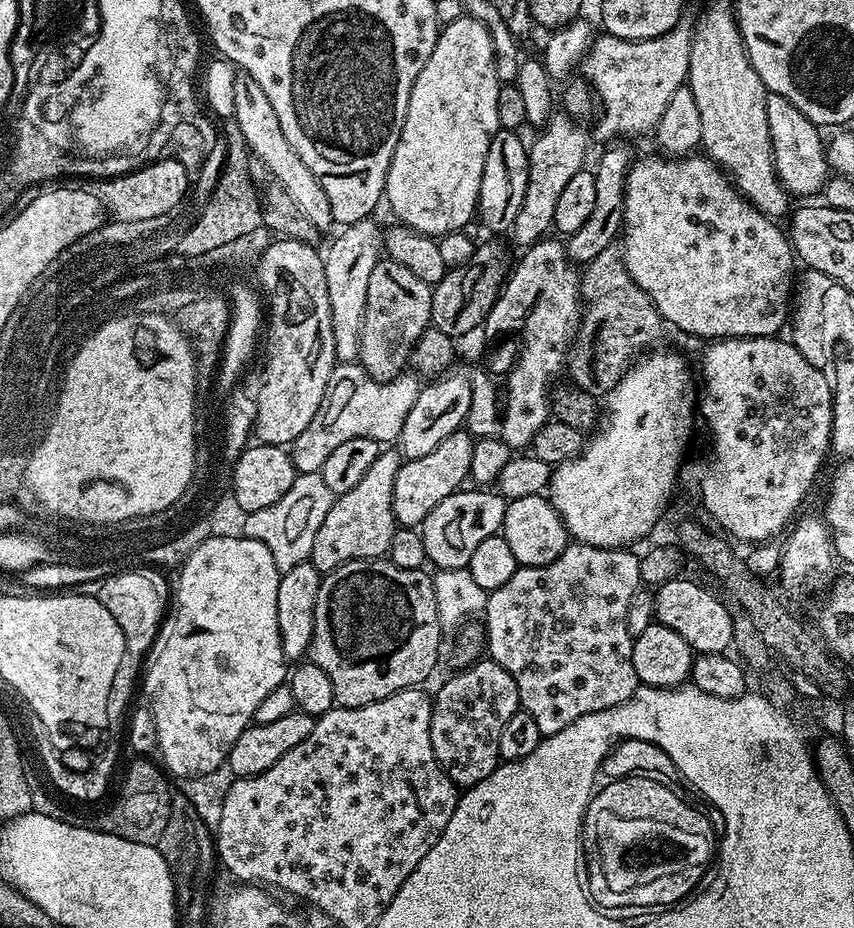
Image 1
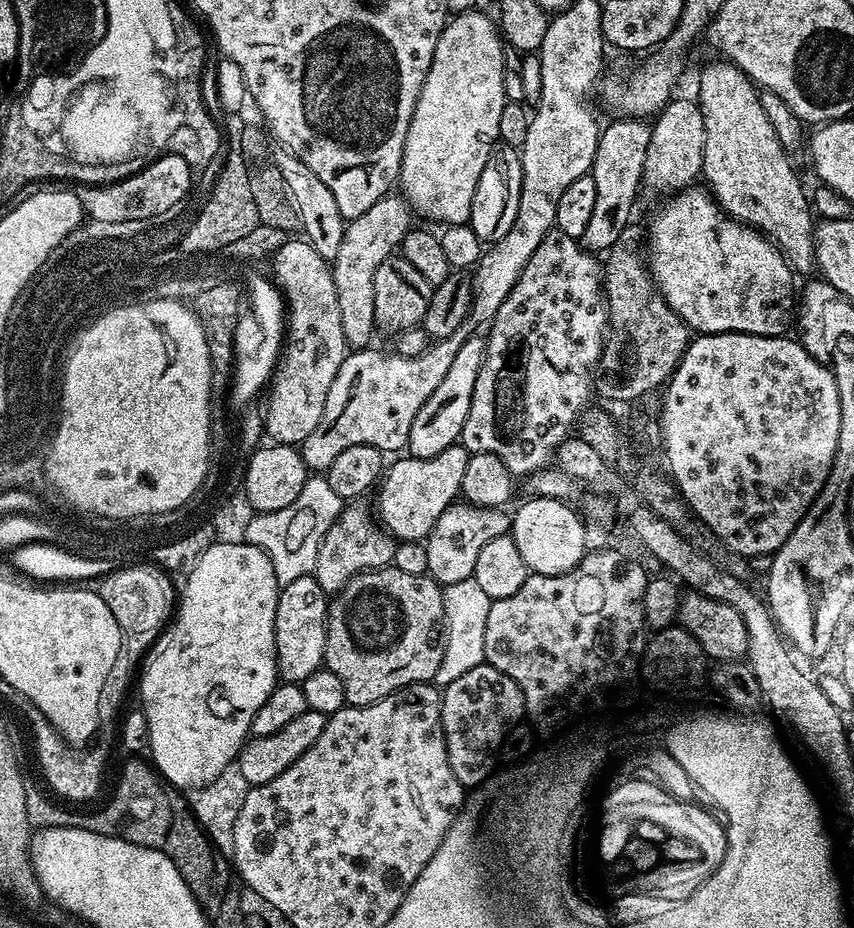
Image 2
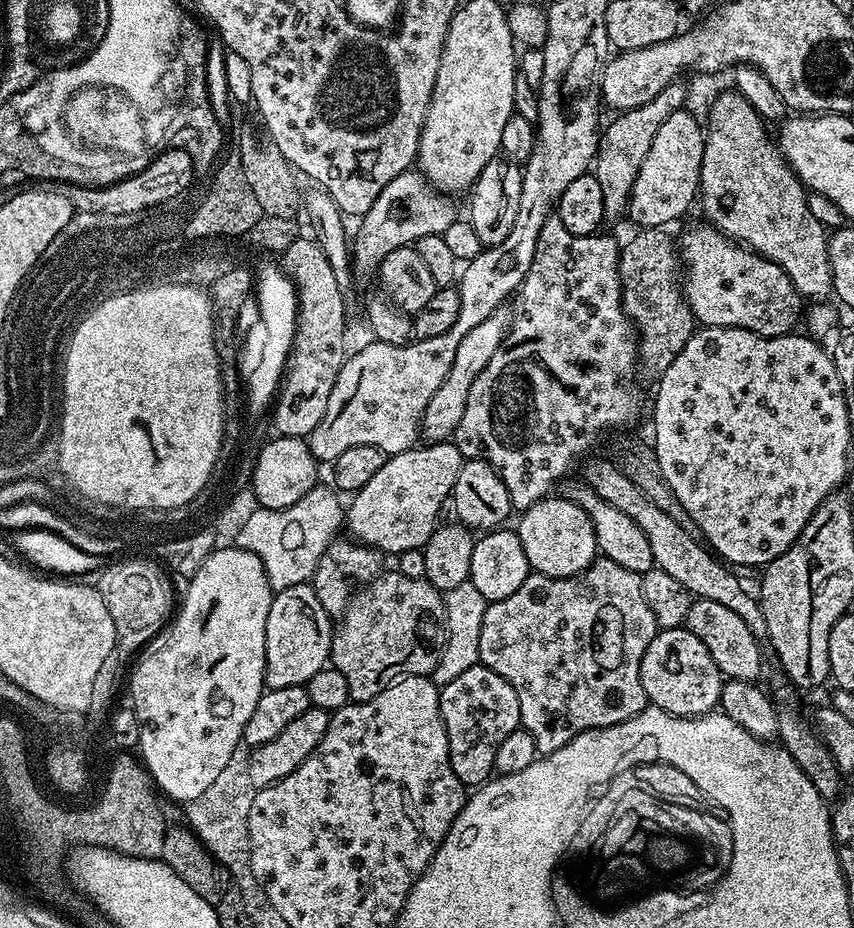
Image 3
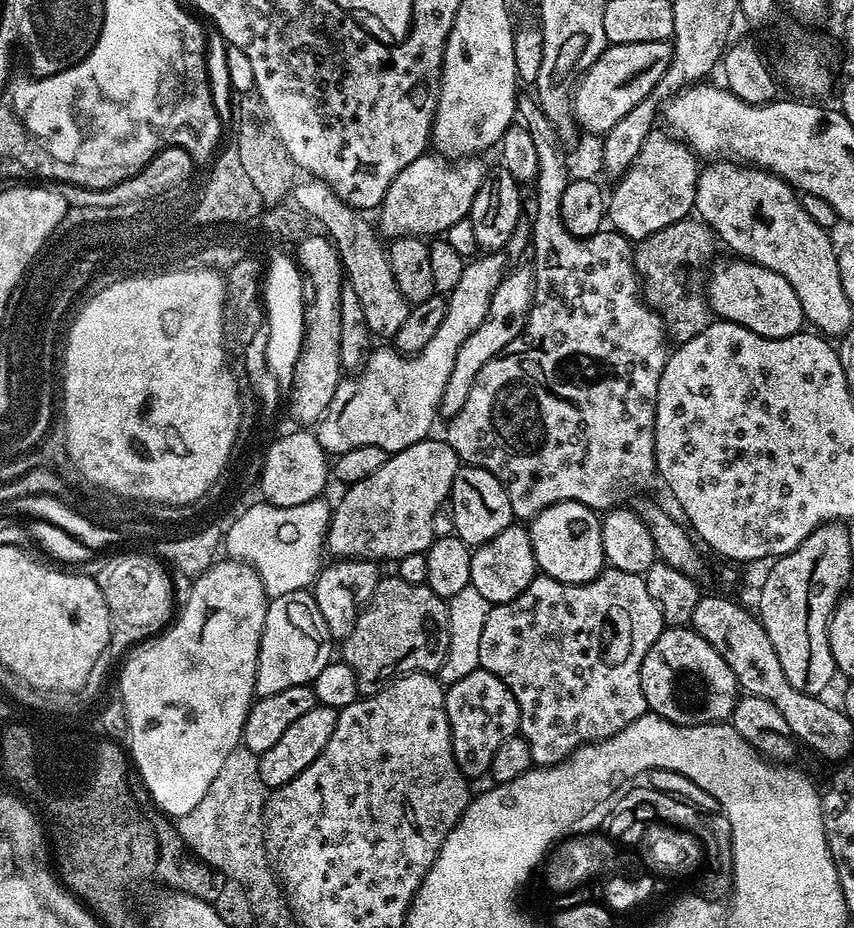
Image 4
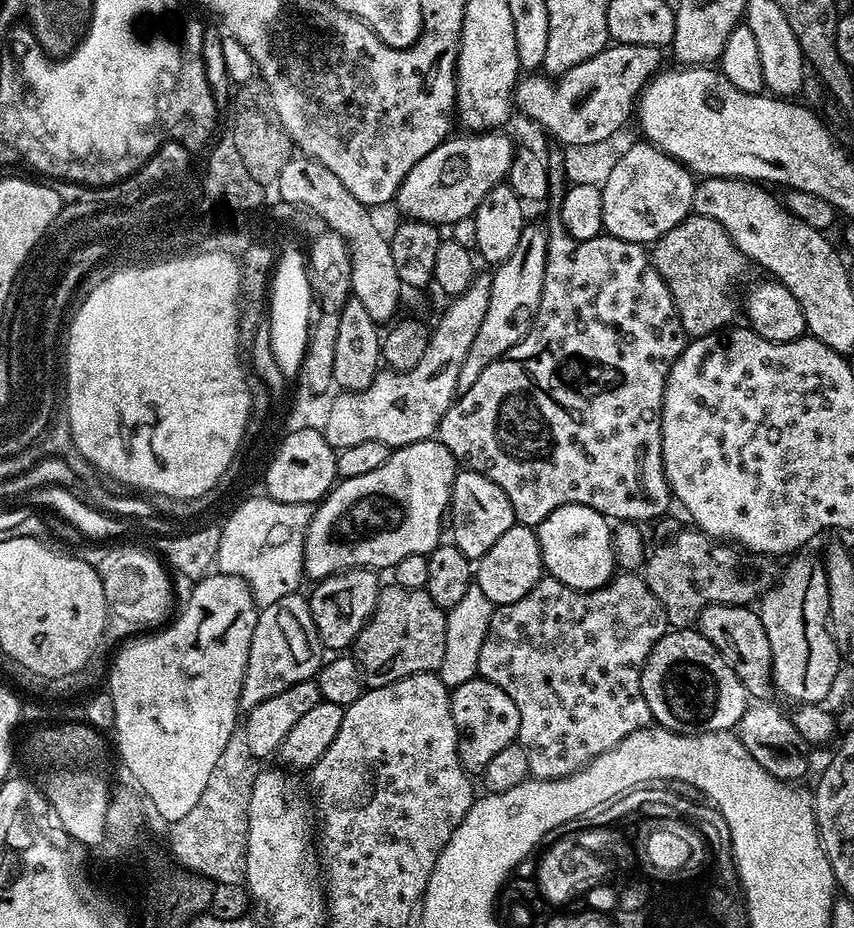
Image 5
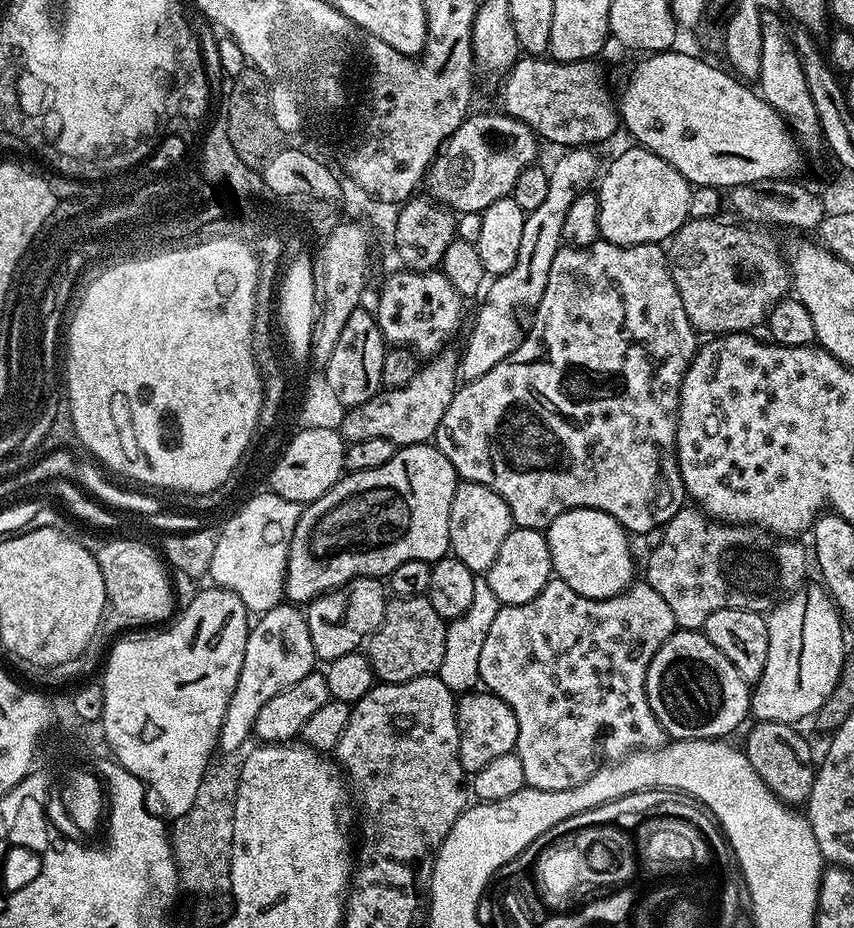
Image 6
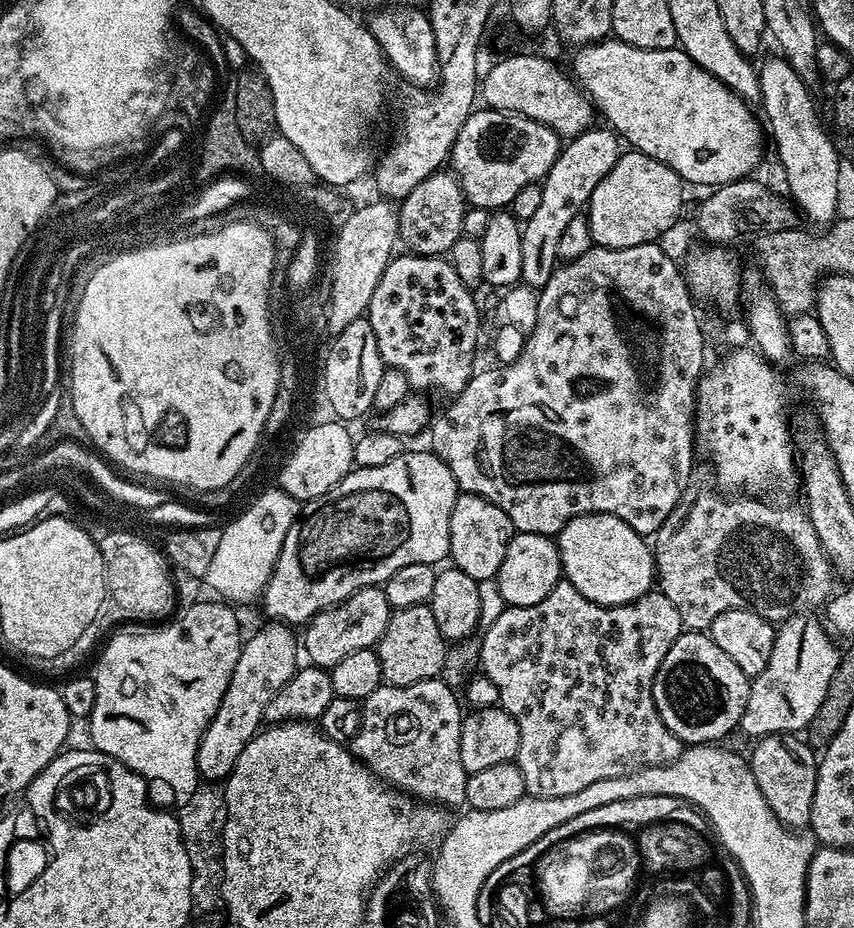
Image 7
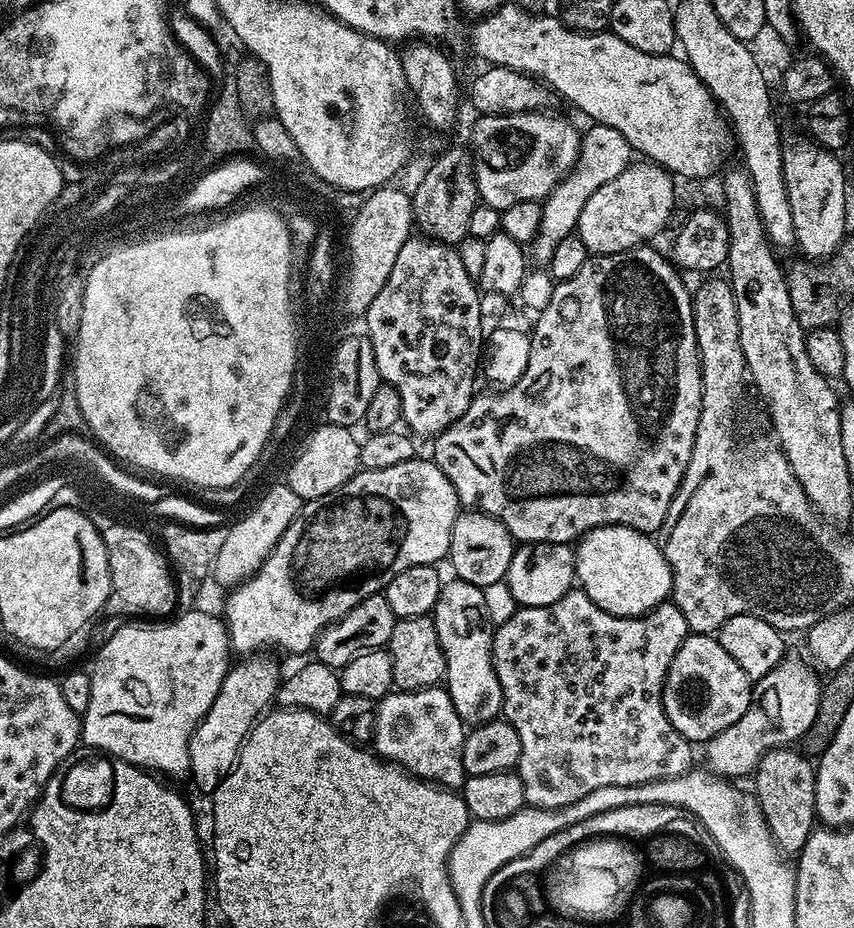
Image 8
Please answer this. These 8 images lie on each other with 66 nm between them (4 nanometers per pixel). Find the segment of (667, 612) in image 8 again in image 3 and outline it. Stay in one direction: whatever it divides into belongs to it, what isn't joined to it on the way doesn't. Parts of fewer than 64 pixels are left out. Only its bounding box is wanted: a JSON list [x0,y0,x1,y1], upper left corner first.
[478,558,658,749]

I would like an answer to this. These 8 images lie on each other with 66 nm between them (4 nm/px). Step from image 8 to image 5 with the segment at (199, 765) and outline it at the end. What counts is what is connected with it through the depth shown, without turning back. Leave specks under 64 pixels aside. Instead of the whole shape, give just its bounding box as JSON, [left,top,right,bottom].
[240,595,326,709]

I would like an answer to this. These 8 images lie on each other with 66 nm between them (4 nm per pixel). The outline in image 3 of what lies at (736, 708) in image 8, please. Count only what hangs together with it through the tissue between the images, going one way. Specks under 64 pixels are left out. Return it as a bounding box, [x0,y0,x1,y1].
[640,626,716,710]

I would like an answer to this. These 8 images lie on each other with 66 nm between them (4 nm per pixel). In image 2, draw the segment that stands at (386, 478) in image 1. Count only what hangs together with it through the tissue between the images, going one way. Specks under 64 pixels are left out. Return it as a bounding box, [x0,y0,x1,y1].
[314,502,397,594]

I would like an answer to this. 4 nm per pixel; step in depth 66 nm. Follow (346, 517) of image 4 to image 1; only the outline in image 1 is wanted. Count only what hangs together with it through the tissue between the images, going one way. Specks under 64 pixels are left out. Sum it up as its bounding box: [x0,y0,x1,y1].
[392,430,473,526]

